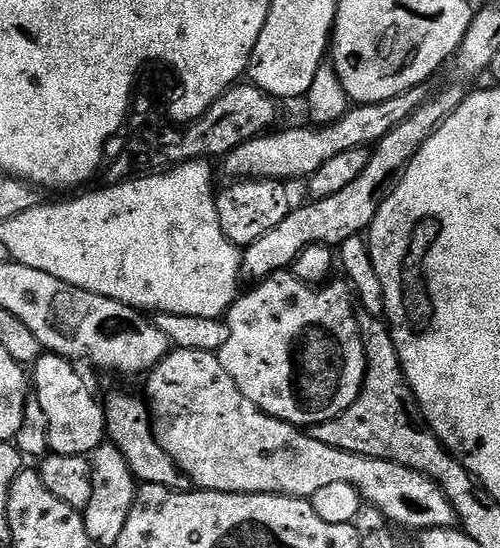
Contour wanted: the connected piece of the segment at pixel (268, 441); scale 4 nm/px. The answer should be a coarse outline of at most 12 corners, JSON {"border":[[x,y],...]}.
{"border":[[217,353],[145,381],[160,447],[198,489],[356,487],[391,526],[455,524],[412,467],[260,411]]}

